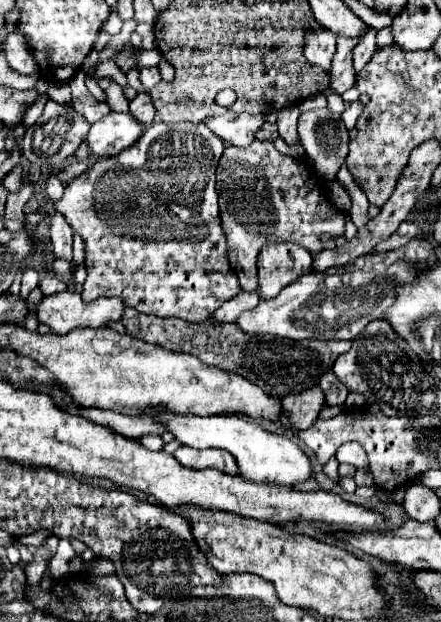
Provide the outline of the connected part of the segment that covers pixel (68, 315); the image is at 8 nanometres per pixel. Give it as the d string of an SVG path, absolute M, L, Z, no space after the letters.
M53 293L43 297L37 317L49 325L53 333L65 335L77 327L101 329L123 317L123 301L119 297L101 297L85 303L79 293Z

